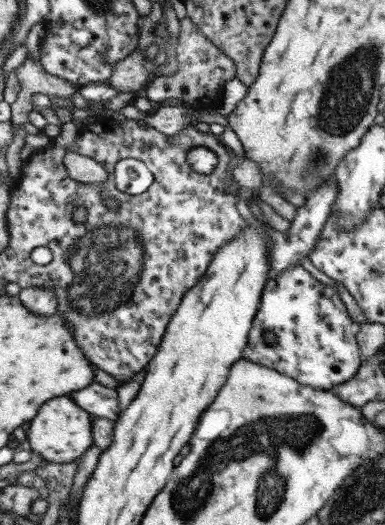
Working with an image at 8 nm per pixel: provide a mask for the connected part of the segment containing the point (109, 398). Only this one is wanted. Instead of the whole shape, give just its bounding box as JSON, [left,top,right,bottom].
[71,382,121,421]

